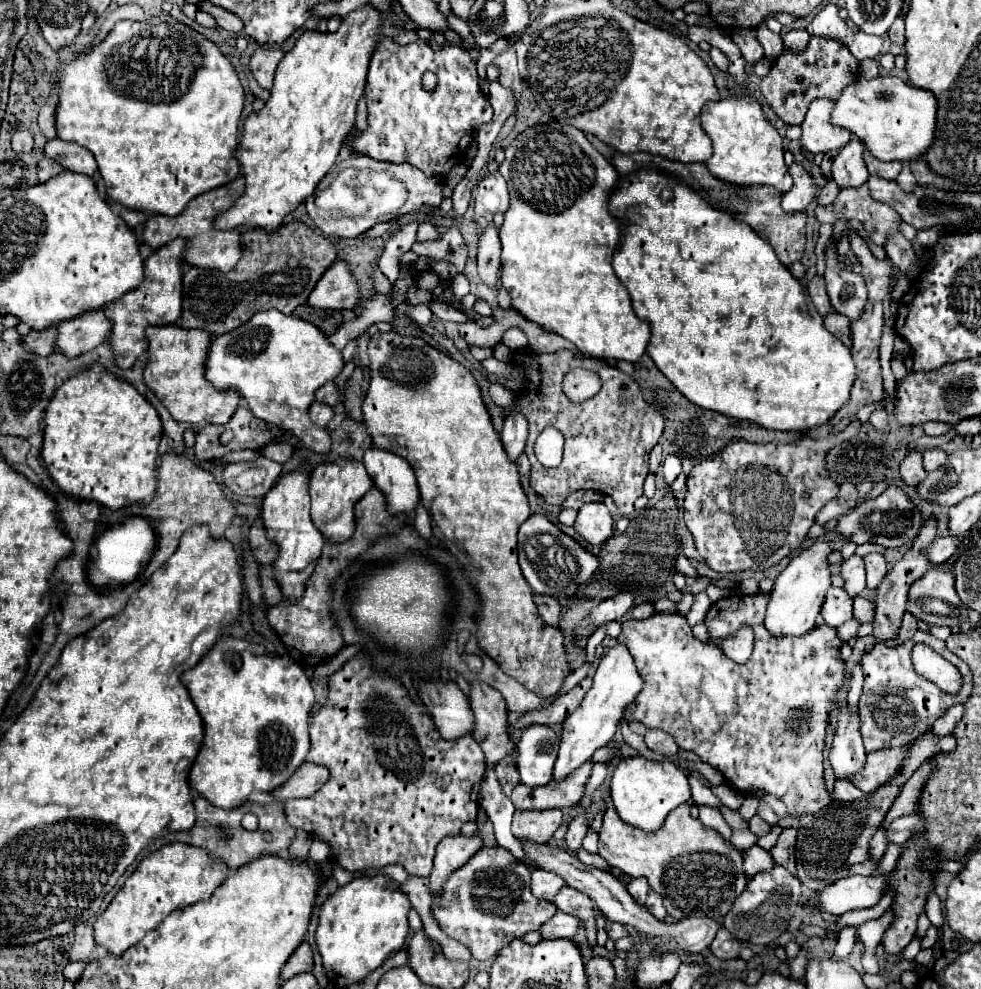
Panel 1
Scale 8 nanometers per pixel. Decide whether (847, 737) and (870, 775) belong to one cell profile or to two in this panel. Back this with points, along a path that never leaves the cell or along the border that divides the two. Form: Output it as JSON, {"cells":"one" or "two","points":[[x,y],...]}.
{"cells":"two","points":[[851,781],[865,767],[866,757],[868,753]]}

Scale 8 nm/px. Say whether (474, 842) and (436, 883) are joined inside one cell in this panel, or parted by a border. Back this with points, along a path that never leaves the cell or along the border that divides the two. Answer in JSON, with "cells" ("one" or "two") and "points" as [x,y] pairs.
{"cells":"one","points":[[463,854],[442,859]]}

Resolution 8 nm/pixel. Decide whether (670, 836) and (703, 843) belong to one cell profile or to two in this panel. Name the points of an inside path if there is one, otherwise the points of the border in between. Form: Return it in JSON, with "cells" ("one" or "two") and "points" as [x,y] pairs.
{"cells":"one","points":[[686,840]]}

